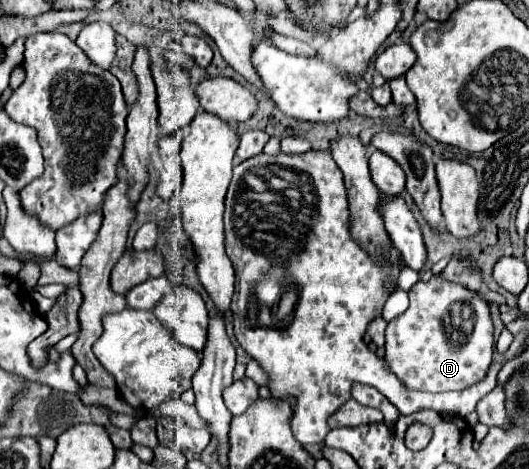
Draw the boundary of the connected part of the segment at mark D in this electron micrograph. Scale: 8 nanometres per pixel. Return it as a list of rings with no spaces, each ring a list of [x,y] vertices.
[[[433,275],[431,281],[415,283],[409,289],[409,309],[389,321],[385,331],[385,365],[399,377],[407,389],[443,393],[443,391],[461,391],[469,385],[475,385],[487,377],[491,355],[493,355],[493,323],[489,317],[489,303],[483,301],[475,291],[463,289],[455,283],[443,281],[439,275]]]

